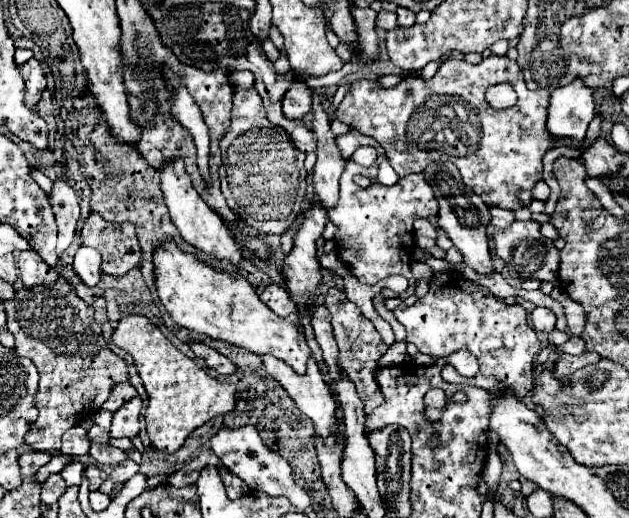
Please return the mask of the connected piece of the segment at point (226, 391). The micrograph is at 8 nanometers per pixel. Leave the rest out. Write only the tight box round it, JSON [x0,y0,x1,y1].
[111,315,235,453]

